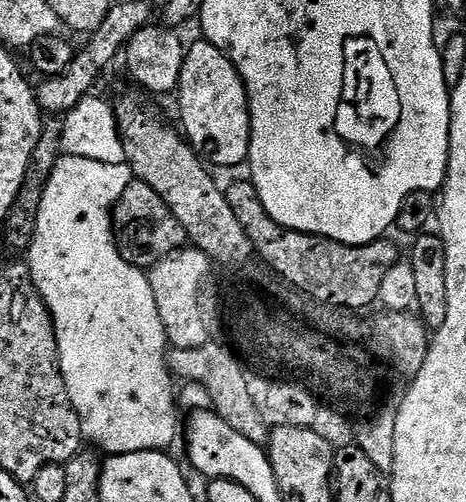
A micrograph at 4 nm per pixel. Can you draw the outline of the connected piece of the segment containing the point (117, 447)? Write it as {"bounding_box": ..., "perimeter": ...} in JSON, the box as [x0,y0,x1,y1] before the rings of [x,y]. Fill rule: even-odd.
{"bounding_box":[27,155,178,454],"perimeter":[[[62,155],[58,159],[57,165],[53,168],[51,178],[43,190],[37,229],[33,235],[33,242],[27,249],[29,277],[33,280],[33,285],[39,290],[39,294],[53,319],[53,329],[57,335],[59,362],[63,370],[63,378],[67,382],[67,394],[71,394],[71,406],[75,406],[75,410],[81,419],[82,437],[88,443],[90,440],[91,443],[98,444],[98,446],[93,446],[96,446],[105,454],[155,451],[157,449],[169,450],[173,444],[173,439],[177,436],[178,393],[175,391],[175,387],[173,388],[175,377],[169,370],[167,341],[163,330],[163,322],[159,318],[159,306],[155,306],[155,294],[149,285],[148,275],[135,265],[128,264],[121,257],[121,249],[115,239],[115,225],[111,209],[123,194],[123,190],[127,190],[127,186],[134,178],[133,171],[130,170],[129,165],[126,163],[91,162],[91,158]]]}

